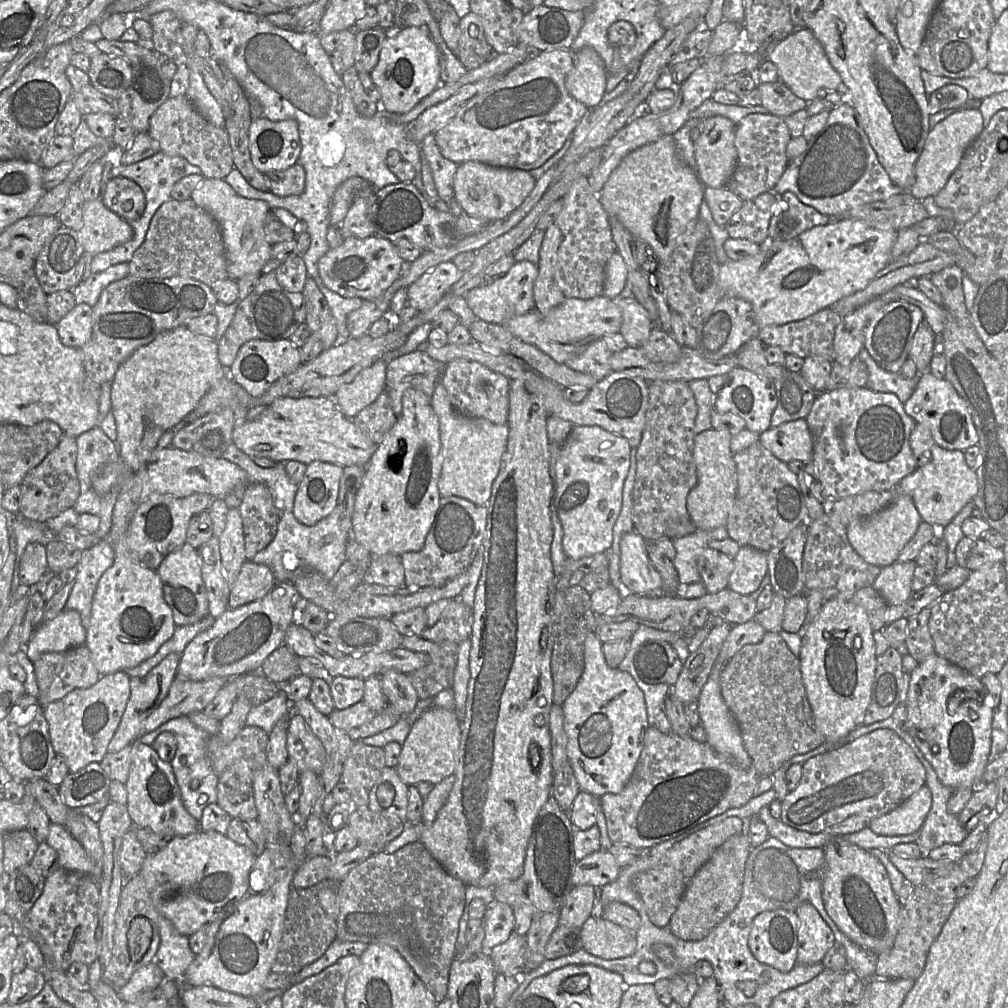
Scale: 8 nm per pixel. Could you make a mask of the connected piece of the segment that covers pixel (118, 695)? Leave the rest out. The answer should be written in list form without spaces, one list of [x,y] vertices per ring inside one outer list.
[[[124,671],[101,675],[96,684],[89,688],[74,689],[60,700],[43,706],[44,717],[48,723],[48,730],[53,749],[61,755],[69,772],[77,772],[90,763],[100,763],[108,752],[108,744],[113,738],[130,697],[130,676]]]

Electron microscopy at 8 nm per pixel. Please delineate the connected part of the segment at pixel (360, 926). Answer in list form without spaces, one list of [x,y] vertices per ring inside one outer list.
[[[420,842],[409,843],[395,853],[372,854],[352,869],[337,887],[339,915],[337,939],[345,942],[386,944],[397,950],[426,986],[436,1003],[448,996],[449,971],[457,954],[459,922],[463,915],[466,886],[451,875]]]

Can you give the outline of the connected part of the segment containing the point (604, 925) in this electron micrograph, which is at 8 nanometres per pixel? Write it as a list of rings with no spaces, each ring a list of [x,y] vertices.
[[[592,915],[584,922],[581,938],[584,950],[607,960],[631,956],[637,948],[636,932],[601,915]]]

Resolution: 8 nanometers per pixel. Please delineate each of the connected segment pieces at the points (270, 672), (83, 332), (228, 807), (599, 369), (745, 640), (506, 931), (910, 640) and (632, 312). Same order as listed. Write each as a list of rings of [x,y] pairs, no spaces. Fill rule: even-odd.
[[[286,645],[275,649],[262,663],[259,671],[269,680],[282,685],[299,674],[298,656]]]
[[[86,303],[76,304],[55,326],[62,344],[82,348],[92,333],[92,307]]]
[[[217,784],[216,804],[227,812],[232,819],[254,820],[258,817],[258,811],[253,794],[245,794],[225,785]]]
[[[597,339],[565,364],[575,371],[590,374],[601,381],[612,373],[610,361],[613,353],[602,339]]]
[[[754,620],[740,625],[732,625],[720,650],[718,662],[726,664],[743,646],[759,643],[765,633],[765,629]]]
[[[495,900],[487,905],[483,918],[485,938],[483,940],[483,951],[490,952],[492,949],[506,942],[515,927],[513,908],[506,903]]]
[[[925,607],[919,613],[908,617],[905,644],[909,654],[917,662],[935,654],[933,639],[929,632],[930,608]]]
[[[632,296],[616,300],[622,310],[620,333],[628,347],[640,348],[648,340],[655,324],[647,310]]]

